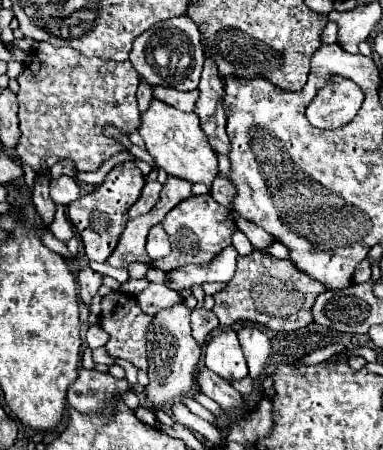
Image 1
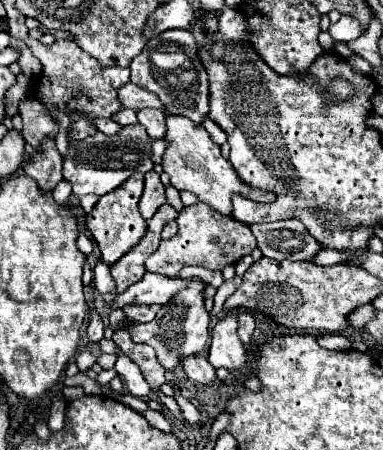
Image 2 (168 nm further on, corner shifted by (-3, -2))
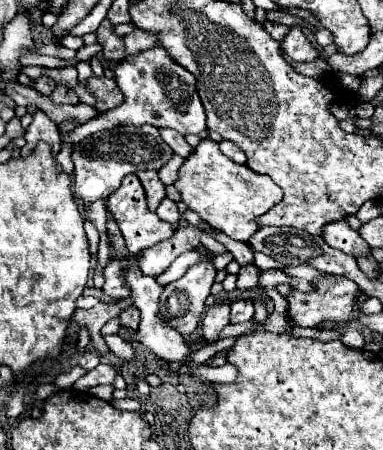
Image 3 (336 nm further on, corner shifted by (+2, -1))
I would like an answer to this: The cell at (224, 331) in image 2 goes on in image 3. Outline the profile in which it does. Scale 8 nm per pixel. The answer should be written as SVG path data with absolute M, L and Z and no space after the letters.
M220 303L220 305L208 307L208 311L204 313L204 319L202 319L204 339L208 343L214 343L216 339L220 339L220 333L228 323L230 323L230 305Z

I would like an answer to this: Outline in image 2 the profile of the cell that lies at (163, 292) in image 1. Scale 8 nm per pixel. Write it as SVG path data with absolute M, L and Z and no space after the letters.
M153 304L148 306L127 306L123 312L125 312L125 316L127 318L131 318L133 322L138 323L148 323L155 318L155 314L157 314L157 310L161 309L161 305Z

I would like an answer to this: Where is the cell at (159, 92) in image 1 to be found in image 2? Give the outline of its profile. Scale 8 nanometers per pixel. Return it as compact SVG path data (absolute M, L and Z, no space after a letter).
M133 82L121 86L117 90L117 98L121 100L123 108L131 108L135 112L139 112L143 108L161 108L163 110L163 104L161 104L161 100L157 96L153 96L151 92L135 86Z

